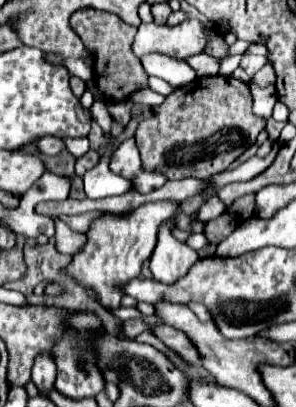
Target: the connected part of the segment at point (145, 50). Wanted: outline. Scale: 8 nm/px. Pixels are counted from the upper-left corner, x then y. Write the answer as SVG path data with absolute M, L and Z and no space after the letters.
M185 20L179 26L141 24L133 40L133 54L137 58L159 52L177 60L201 54L209 44L209 30L201 20Z

